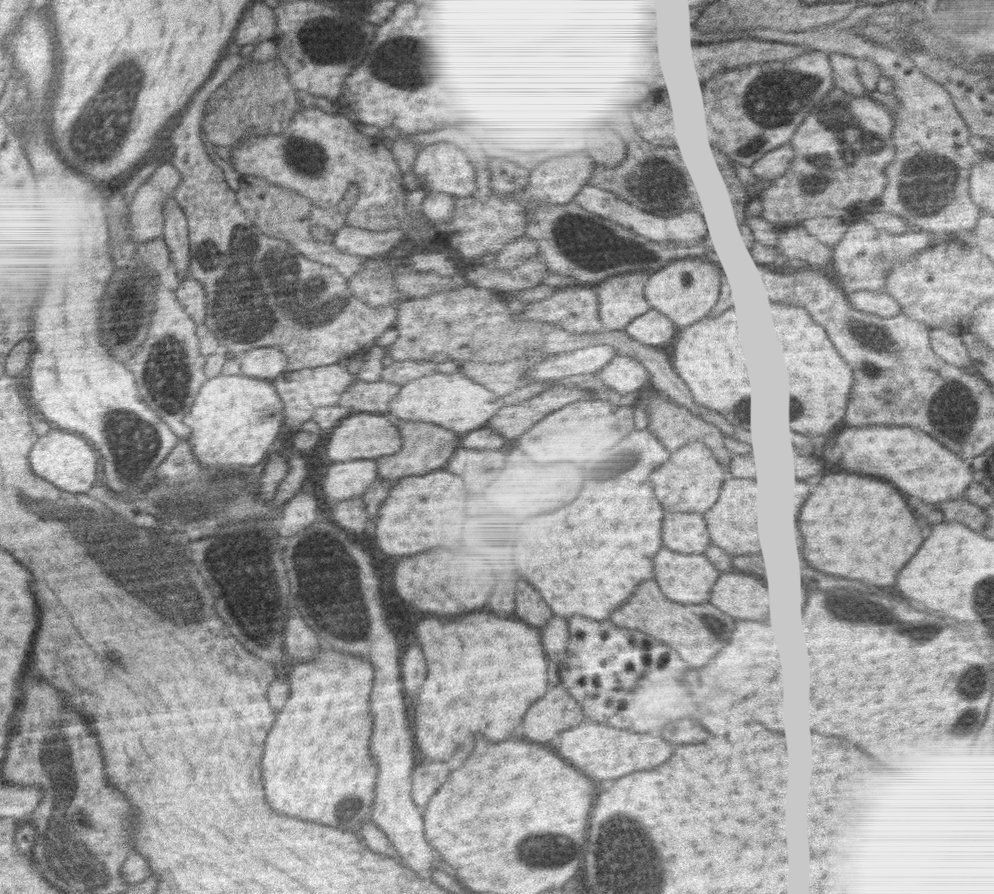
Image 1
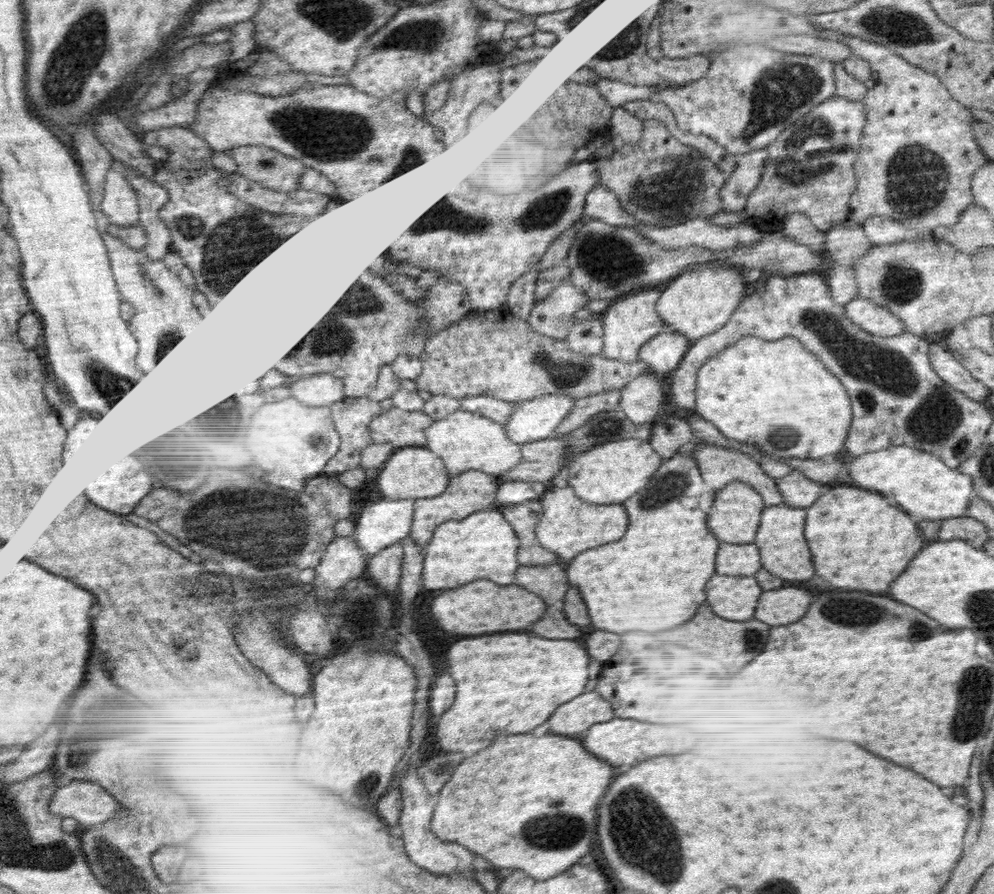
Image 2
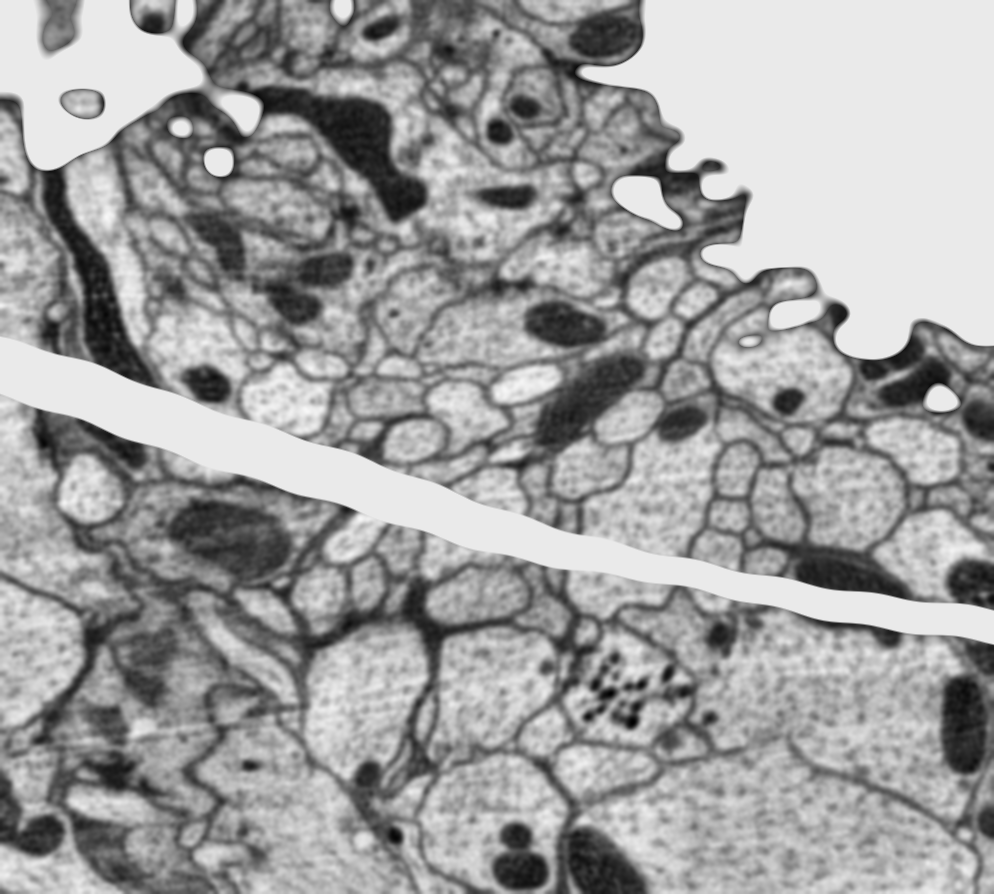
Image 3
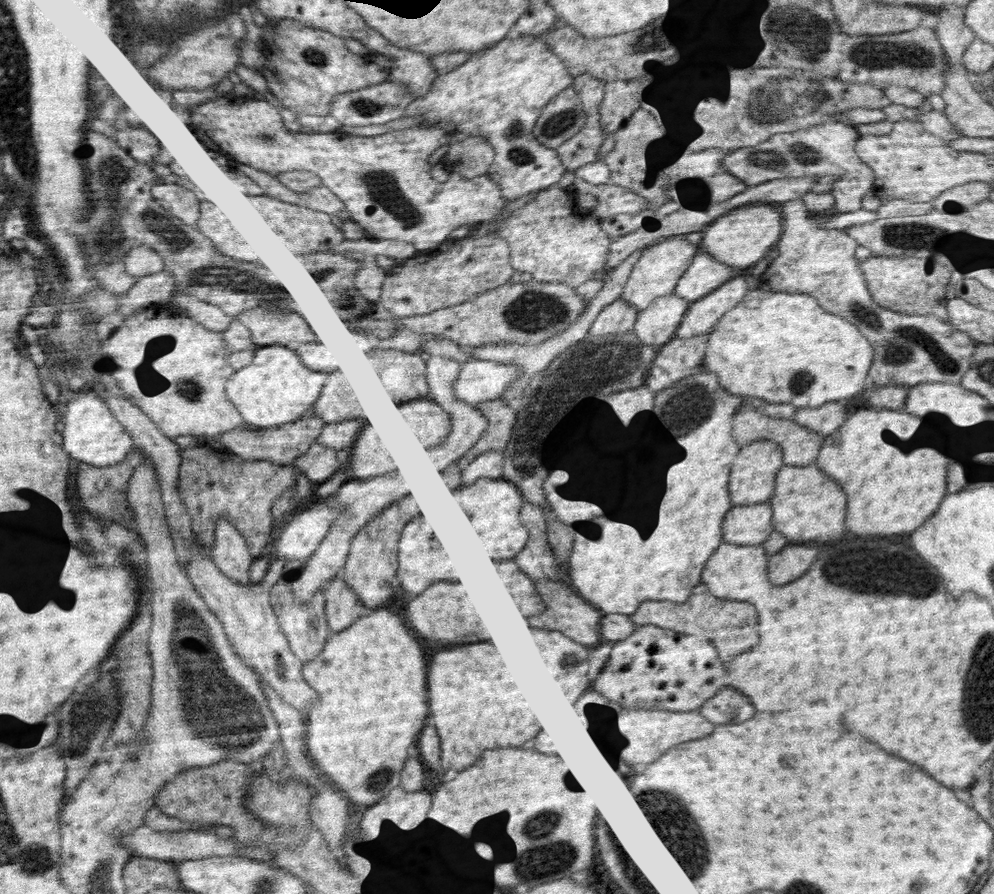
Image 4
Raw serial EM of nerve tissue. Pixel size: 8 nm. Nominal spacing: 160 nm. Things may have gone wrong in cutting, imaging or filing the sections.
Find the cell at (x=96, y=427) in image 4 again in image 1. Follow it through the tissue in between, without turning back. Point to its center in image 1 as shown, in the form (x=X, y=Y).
(x=61, y=458)

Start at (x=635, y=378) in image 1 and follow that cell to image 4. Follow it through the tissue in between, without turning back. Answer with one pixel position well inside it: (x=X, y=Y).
(x=658, y=323)

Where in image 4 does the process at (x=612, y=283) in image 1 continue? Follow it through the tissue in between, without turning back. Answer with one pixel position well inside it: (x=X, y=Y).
(x=655, y=274)

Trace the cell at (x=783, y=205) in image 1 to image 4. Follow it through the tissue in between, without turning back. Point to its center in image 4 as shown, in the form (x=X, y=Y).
(x=828, y=151)

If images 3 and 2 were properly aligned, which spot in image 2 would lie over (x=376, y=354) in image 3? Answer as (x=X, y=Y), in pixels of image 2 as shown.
(x=382, y=377)

